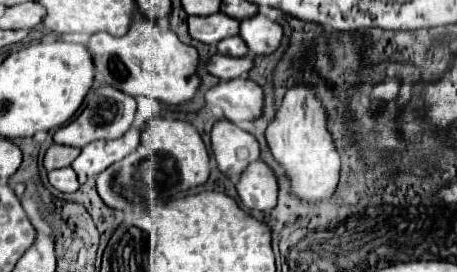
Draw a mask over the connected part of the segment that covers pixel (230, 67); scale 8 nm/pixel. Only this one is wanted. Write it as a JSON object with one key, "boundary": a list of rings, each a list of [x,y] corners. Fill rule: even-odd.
{"boundary":[[[216,54],[208,62],[208,72],[220,80],[232,80],[238,78],[240,74],[250,72],[254,66],[254,56],[248,54],[244,58],[234,58],[234,56],[224,56]]]}

